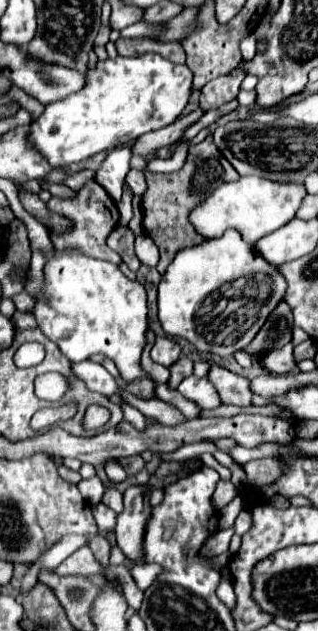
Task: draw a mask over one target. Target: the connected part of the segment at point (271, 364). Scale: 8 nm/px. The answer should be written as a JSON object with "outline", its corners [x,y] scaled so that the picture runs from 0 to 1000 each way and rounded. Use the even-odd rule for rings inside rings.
{"outline":[[[915,544],[896,547],[890,553],[871,553],[865,559],[840,559],[840,566],[821,569],[827,569],[827,585],[840,585],[852,594],[896,594],[934,582]]]}

